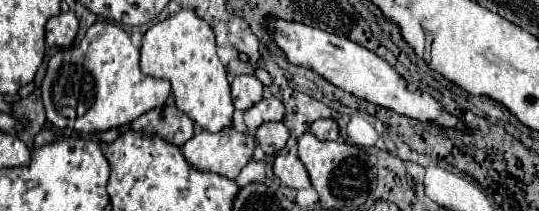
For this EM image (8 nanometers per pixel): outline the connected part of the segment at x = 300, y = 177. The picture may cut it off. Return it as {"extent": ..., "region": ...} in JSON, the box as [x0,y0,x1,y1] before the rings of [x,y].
{"extent":[274,153,310,189],"region":[[[286,153],[286,155],[278,155],[276,157],[276,161],[274,161],[274,175],[286,187],[294,187],[294,189],[310,187],[308,171],[302,165],[302,161],[298,159],[298,155],[294,155],[294,153]]]}

